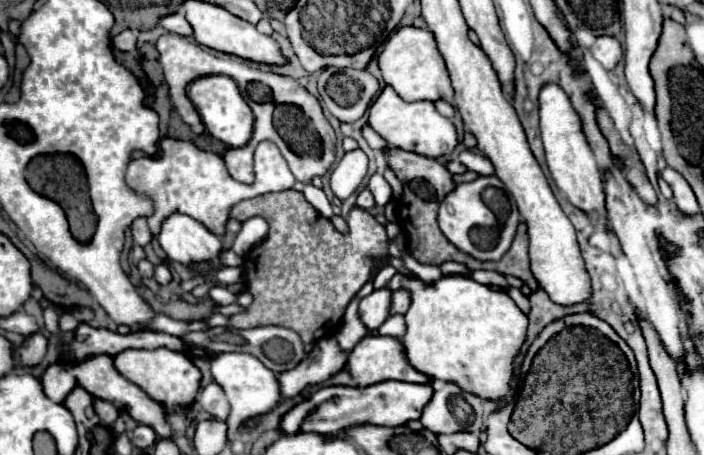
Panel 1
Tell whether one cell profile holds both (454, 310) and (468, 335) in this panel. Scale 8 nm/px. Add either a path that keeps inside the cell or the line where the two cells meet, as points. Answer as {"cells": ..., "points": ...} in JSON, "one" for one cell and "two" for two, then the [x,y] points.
{"cells":"one","points":[[456,324]]}

